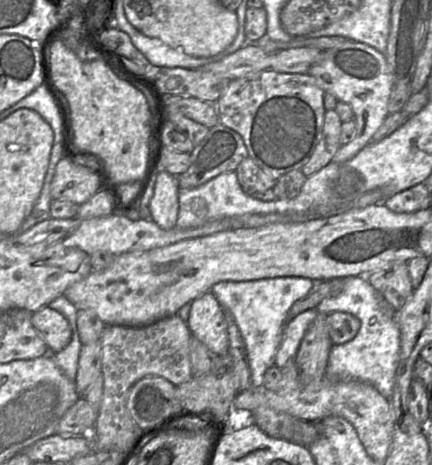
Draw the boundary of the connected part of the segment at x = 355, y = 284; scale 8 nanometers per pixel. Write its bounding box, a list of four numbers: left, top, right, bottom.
[315,276,401,399]

